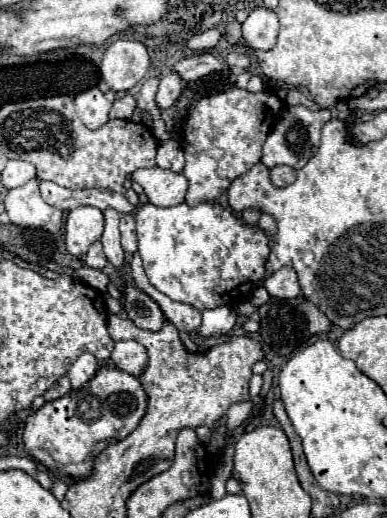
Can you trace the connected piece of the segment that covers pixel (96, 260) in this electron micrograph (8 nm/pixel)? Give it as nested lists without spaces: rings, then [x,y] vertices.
[[[95,242],[95,244],[89,248],[89,252],[87,252],[87,256],[85,256],[85,264],[91,266],[91,268],[99,268],[99,270],[105,268],[107,258],[105,258],[105,254],[103,254],[101,242]]]

